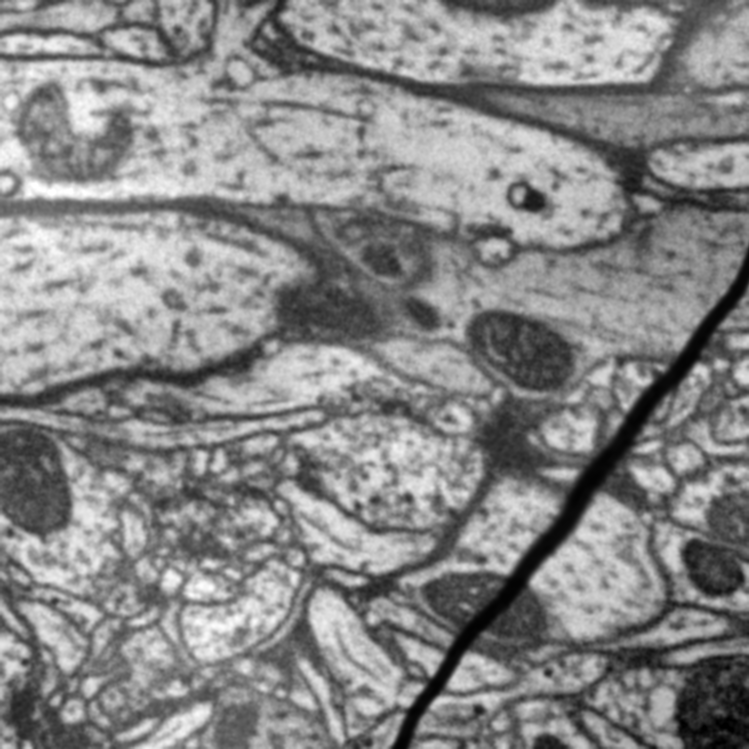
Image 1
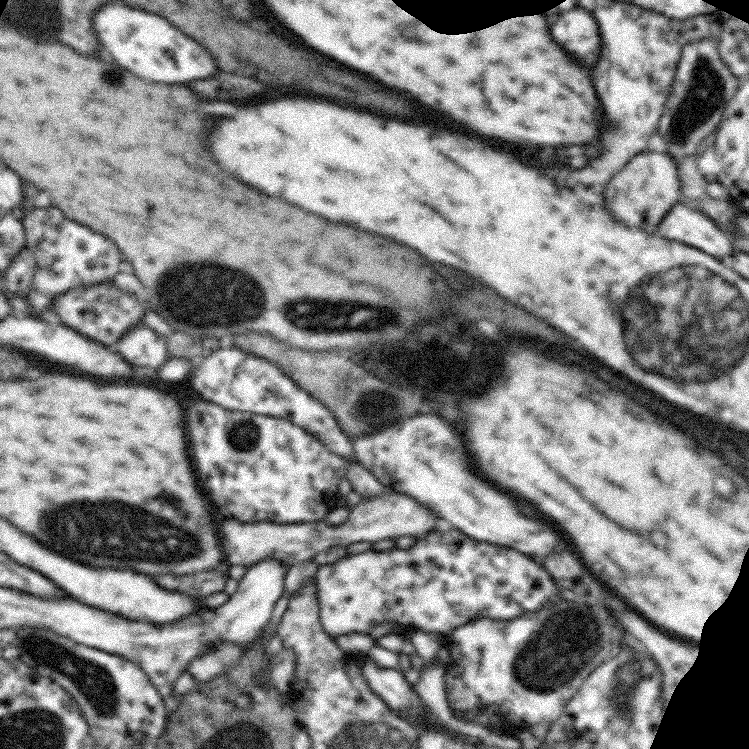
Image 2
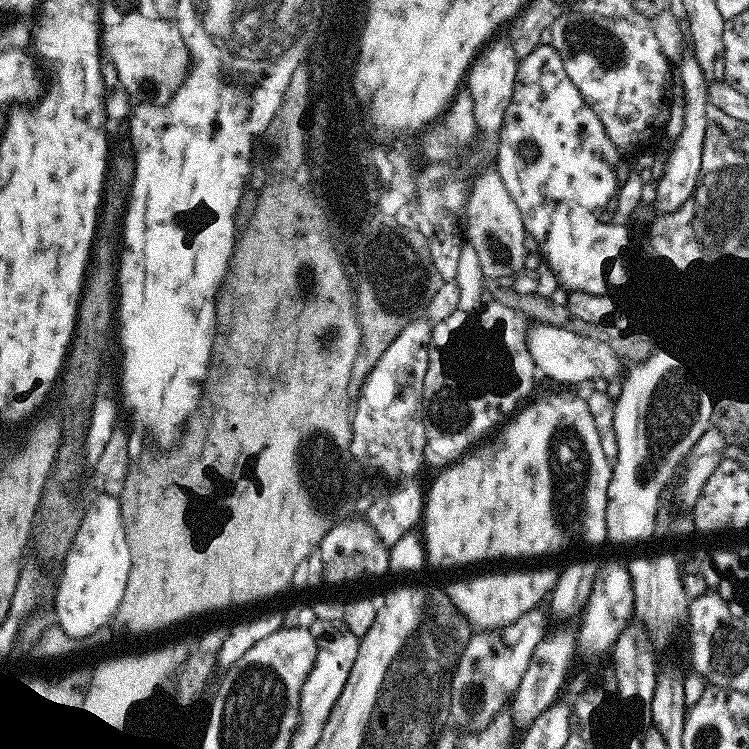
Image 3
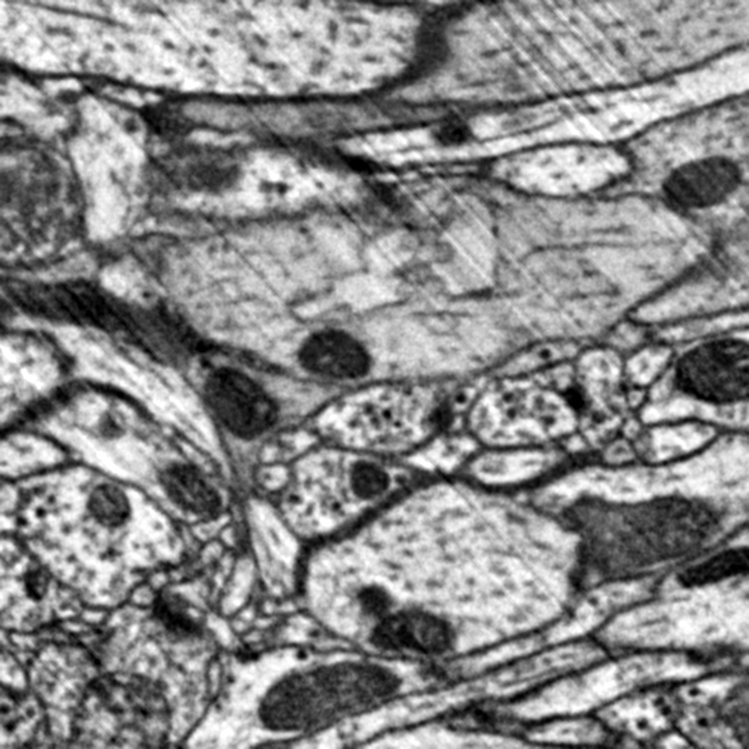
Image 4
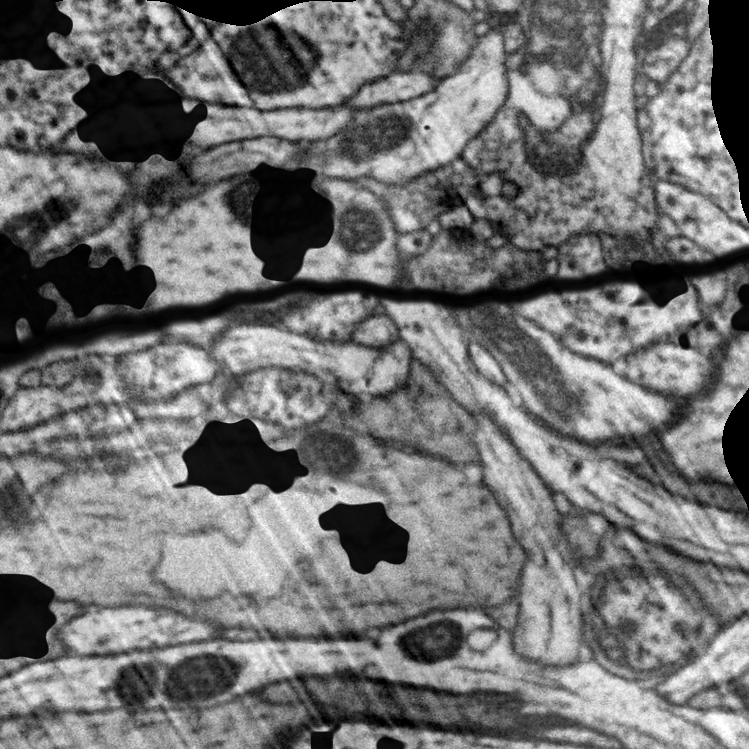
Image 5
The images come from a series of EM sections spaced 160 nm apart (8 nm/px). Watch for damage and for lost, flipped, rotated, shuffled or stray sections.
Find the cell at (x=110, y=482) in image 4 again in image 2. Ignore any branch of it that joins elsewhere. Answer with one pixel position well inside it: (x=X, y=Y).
(x=446, y=579)

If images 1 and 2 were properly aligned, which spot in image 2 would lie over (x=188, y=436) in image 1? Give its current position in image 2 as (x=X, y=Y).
(x=434, y=537)

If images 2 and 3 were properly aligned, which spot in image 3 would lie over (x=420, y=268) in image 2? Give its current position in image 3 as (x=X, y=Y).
(x=253, y=267)

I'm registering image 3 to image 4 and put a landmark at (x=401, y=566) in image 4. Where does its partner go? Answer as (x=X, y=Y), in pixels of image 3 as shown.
(x=522, y=462)

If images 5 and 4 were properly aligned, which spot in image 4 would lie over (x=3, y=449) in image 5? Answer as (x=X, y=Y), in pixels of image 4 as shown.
(x=653, y=329)

